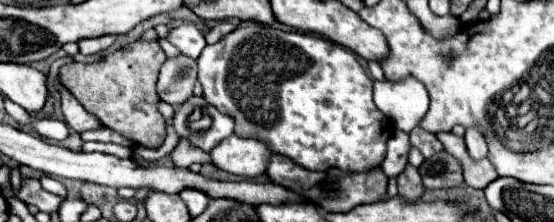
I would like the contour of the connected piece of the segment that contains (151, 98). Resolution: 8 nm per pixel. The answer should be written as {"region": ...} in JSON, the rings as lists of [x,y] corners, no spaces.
{"region":[[[135,41],[127,51],[109,53],[99,63],[71,63],[61,67],[61,81],[71,91],[71,95],[93,113],[103,127],[117,131],[119,135],[133,141],[133,145],[143,145],[149,149],[159,149],[165,141],[165,121],[159,113],[159,93],[155,89],[157,75],[165,63],[165,53],[159,43]]]}

